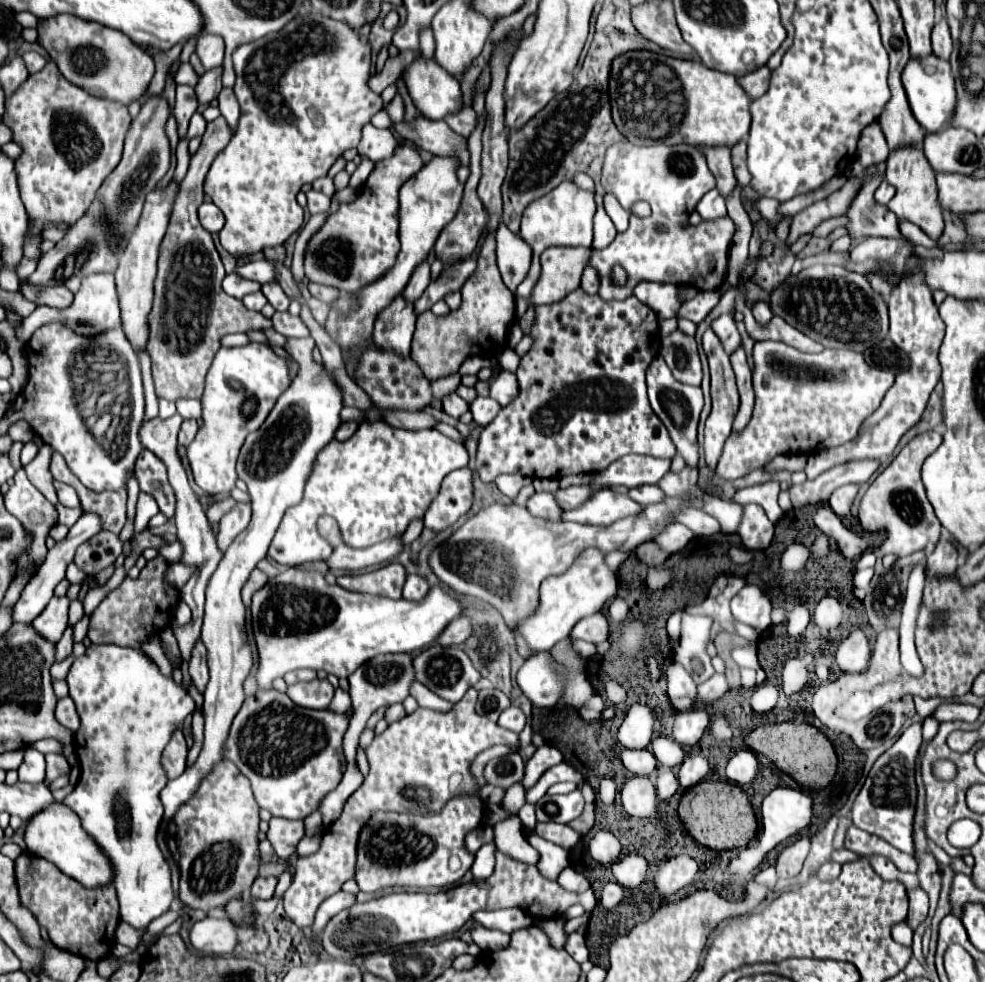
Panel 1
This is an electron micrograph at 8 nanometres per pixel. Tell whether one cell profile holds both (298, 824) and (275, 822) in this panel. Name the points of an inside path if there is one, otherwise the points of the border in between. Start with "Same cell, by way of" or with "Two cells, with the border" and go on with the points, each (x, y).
Same cell, by way of (287, 823)

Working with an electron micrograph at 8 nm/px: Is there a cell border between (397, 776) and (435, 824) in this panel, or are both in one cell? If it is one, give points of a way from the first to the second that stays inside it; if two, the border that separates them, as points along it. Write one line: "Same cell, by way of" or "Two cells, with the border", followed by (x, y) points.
Two cells, with the border (365, 824), (367, 824), (370, 815), (378, 811), (425, 816), (435, 815), (442, 812), (442, 809), (450, 799), (458, 796), (475, 796), (478, 793)

